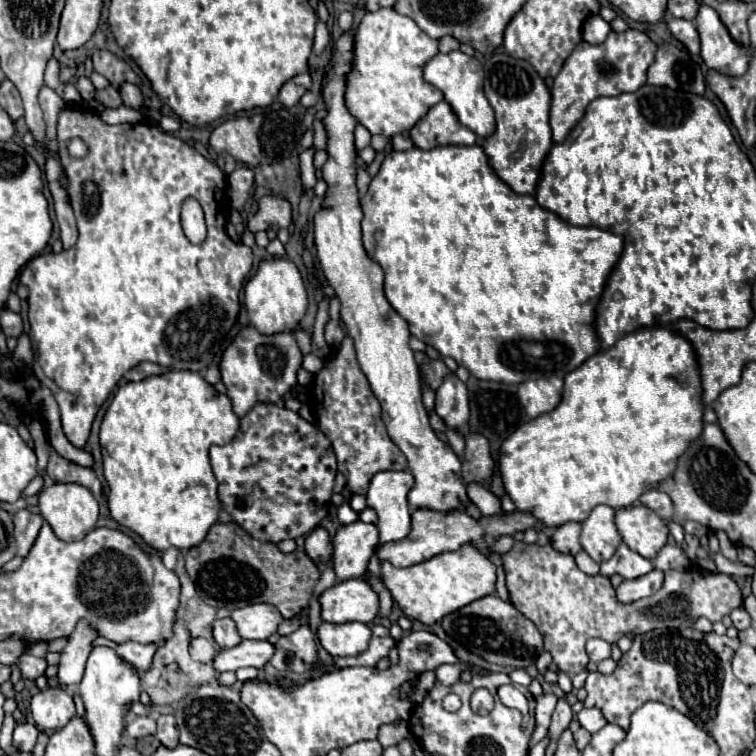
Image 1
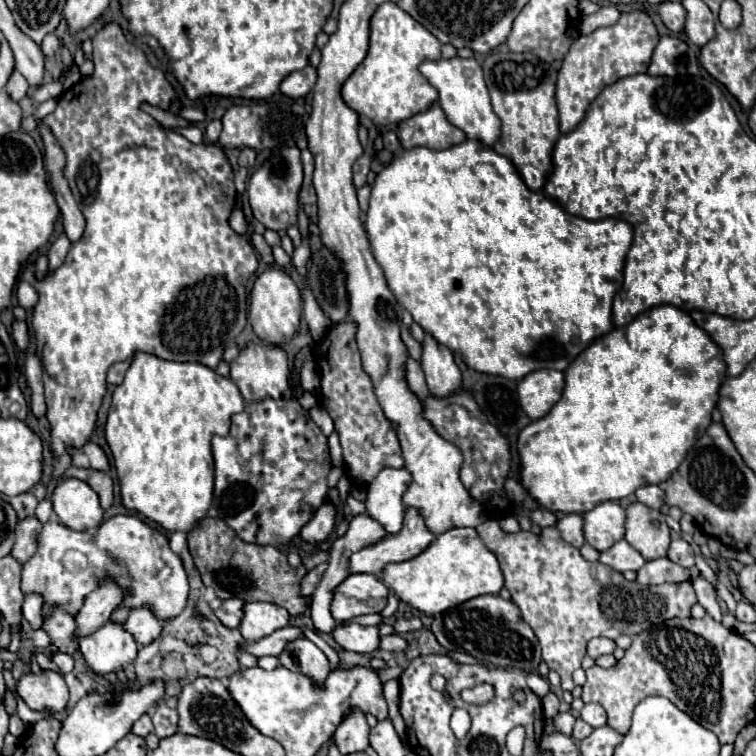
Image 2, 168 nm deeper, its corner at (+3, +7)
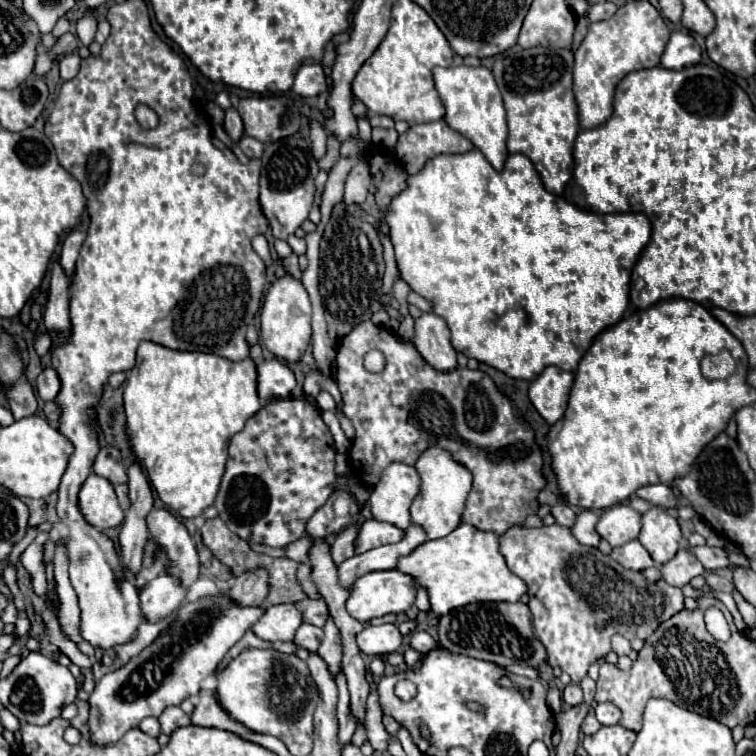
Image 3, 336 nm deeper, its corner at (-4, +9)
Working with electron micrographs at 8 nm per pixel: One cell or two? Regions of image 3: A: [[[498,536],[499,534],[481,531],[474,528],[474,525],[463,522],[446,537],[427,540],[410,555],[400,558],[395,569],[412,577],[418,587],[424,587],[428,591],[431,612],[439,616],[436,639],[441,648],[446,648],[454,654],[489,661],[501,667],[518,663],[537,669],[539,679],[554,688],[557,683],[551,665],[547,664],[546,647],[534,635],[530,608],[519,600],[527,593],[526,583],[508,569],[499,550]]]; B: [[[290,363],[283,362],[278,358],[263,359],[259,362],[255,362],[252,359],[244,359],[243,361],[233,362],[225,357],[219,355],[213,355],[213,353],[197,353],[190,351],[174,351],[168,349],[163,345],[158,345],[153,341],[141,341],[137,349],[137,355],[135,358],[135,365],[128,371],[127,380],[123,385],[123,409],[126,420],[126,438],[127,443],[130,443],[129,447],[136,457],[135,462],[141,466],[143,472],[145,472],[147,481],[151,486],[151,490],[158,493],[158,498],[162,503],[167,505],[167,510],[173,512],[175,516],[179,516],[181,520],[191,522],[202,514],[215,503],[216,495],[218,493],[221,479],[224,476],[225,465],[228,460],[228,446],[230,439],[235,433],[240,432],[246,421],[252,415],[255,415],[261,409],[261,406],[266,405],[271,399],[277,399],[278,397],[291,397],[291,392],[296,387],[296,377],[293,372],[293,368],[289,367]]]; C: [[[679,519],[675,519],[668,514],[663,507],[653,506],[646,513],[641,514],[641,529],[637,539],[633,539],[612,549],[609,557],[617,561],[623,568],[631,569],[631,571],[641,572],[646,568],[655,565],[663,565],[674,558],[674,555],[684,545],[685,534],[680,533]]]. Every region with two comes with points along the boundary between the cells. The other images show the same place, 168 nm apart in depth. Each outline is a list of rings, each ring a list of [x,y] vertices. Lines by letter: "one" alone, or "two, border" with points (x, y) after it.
A: two, border (519, 600), (513, 602), (506, 600), (469, 602), (464, 606), (453, 608), (439, 616)
B: two, border (256, 362), (256, 391), (261, 405)
C: two, border (638, 538), (646, 551), (656, 564)

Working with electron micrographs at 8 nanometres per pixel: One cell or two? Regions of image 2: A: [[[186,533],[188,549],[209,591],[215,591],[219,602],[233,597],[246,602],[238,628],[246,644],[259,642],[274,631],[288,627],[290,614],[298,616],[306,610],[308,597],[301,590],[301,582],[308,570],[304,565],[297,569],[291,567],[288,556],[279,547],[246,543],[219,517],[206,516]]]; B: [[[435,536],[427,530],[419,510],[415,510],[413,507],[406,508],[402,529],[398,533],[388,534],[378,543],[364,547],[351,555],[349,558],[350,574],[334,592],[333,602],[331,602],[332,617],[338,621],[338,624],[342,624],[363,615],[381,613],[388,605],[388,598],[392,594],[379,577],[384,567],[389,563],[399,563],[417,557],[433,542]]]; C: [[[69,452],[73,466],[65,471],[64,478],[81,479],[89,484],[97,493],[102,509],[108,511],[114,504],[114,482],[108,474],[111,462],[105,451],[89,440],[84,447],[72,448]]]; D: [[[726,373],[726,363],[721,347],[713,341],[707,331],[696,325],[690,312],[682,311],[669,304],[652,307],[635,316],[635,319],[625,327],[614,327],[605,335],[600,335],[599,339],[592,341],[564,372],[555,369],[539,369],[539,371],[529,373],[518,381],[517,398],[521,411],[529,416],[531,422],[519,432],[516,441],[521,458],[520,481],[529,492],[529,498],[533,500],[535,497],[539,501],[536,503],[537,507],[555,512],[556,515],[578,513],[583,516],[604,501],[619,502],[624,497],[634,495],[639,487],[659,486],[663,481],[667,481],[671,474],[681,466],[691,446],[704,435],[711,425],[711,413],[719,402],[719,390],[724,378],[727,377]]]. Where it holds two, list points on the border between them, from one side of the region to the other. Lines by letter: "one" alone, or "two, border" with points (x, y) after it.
A: two, border (246, 602), (273, 602), (283, 606), (291, 613)
B: two, border (350, 573), (367, 572), (378, 575)
C: two, border (73, 466), (93, 468), (107, 472)
D: two, border (564, 372), (564, 384), (560, 397), (543, 416), (531, 421)

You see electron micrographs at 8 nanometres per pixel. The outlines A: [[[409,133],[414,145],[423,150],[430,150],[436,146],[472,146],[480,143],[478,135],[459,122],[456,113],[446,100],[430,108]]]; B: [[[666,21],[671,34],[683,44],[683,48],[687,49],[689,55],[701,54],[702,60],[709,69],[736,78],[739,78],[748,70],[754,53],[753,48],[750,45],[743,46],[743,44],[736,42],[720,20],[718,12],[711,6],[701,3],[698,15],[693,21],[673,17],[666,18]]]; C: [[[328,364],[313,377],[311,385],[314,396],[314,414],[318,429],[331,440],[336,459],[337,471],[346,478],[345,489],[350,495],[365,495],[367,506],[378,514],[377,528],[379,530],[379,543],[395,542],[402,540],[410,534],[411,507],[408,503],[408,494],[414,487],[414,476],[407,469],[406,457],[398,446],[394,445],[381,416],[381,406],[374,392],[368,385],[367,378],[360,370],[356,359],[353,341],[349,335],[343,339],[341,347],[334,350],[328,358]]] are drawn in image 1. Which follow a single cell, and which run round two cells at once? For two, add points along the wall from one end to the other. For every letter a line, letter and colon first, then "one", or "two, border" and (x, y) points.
A: one
B: two, border (693, 20), (700, 42), (701, 53)
C: two, border (406, 469), (383, 469), (378, 471), (369, 480), (365, 495)

